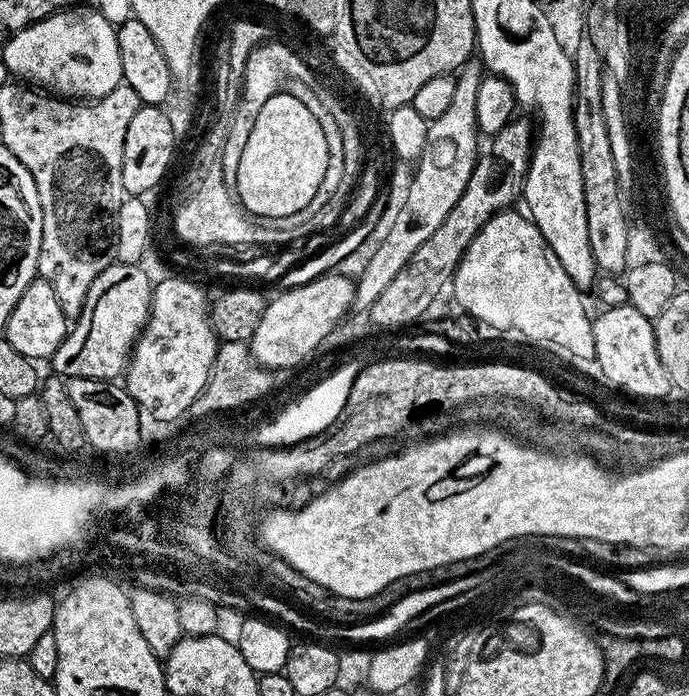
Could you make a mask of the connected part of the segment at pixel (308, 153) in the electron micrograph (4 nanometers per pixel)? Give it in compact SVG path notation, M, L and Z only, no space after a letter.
M291 94L268 97L262 110L258 110L258 118L254 118L254 130L250 130L250 138L246 138L246 146L240 151L240 161L236 167L234 183L236 192L244 203L243 211L253 217L262 216L262 218L290 215L301 211L317 193L326 168L326 136L318 126L318 118L314 118L312 108L298 102L298 98L294 98Z

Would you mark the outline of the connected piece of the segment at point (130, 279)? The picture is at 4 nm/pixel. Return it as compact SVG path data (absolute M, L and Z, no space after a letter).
M113 262L106 266L106 270L102 270L102 274L94 278L79 316L75 317L64 341L52 355L50 367L56 371L53 373L68 380L94 378L115 381L123 377L128 370L136 337L148 323L152 310L153 287L139 264Z

